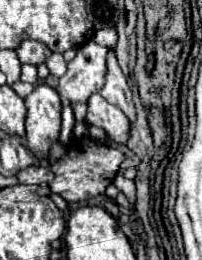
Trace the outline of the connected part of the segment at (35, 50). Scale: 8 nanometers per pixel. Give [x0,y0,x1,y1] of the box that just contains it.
[16,41,46,65]

